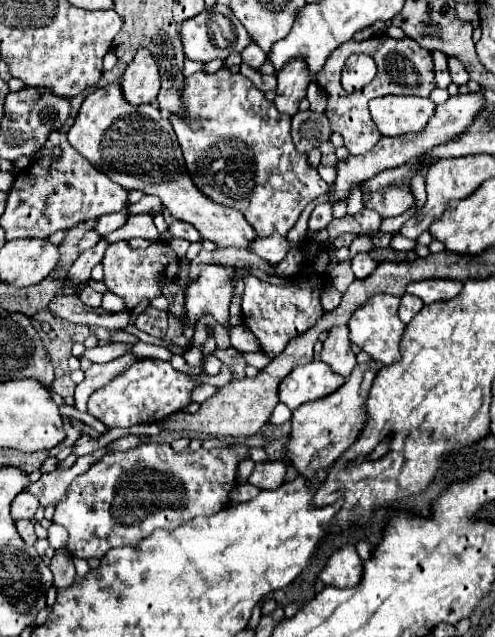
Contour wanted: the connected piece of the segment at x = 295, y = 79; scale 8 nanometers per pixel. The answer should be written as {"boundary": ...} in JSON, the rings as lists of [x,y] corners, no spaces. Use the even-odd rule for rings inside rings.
{"boundary":[[[289,62],[289,66],[283,66],[281,74],[277,74],[279,86],[275,96],[275,106],[281,114],[293,116],[299,110],[299,102],[307,94],[307,86],[311,84],[311,74],[305,70],[303,62]]]}

